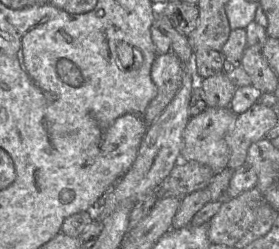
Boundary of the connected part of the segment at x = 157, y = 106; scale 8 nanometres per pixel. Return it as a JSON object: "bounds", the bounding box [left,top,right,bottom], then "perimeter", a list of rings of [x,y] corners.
{"bounds":[145,51,184,128],"perimeter":[[[172,51],[157,55],[151,68],[151,77],[158,93],[145,111],[148,128],[171,102],[182,85],[184,64]]]}

